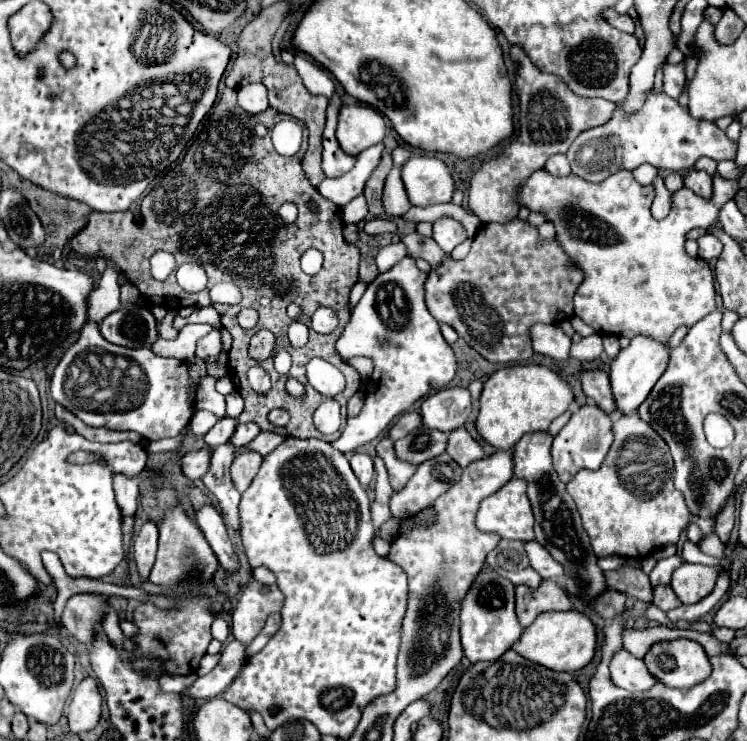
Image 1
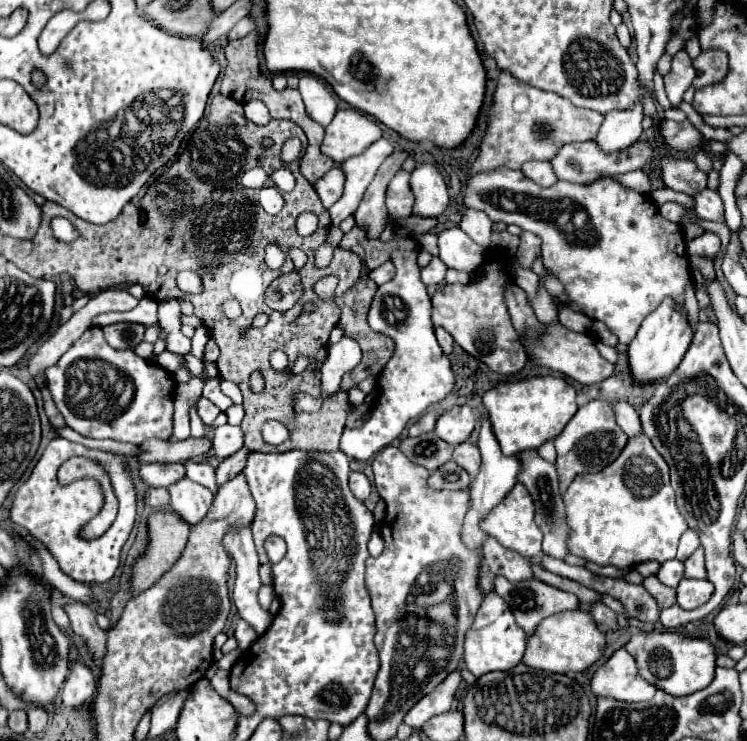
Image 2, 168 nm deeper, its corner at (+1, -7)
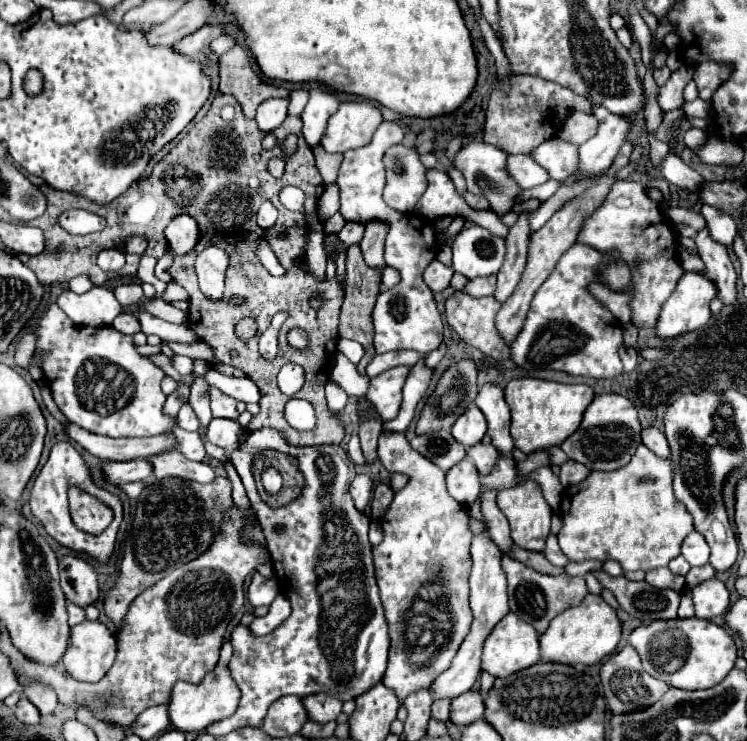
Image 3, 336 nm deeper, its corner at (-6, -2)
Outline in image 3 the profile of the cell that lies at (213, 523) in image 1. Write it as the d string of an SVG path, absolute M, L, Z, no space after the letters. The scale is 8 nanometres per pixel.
M170 449L170 453L158 453L158 457L150 457L148 461L152 463L154 475L158 479L182 477L182 479L192 479L192 481L202 481L202 483L208 483L214 479L214 471L208 463L190 461L182 457L182 453L176 449Z

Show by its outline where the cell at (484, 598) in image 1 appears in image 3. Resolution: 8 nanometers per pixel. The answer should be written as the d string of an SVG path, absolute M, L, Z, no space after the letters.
M508 613L490 633L490 637L484 643L484 655L482 655L482 669L488 671L494 677L508 677L512 673L518 673L530 665L536 665L540 661L540 645L538 645L538 633L534 627L524 623L516 613Z

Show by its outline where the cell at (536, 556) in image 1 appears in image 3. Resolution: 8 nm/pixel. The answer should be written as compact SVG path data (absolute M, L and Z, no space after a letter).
M602 571L594 573L602 587L610 589L618 599L620 607L640 619L640 621L658 621L658 619L676 619L680 605L680 593L674 589L654 589L646 581L634 583L626 577L610 577Z

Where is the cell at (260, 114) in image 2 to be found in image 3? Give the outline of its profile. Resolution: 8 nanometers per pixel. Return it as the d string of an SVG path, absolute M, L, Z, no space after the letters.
M268 99L256 111L258 129L264 133L274 131L288 117L289 99Z

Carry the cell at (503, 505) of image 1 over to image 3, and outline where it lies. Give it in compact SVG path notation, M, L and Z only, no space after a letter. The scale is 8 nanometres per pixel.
M526 479L522 485L510 487L510 489L502 489L498 493L498 507L502 509L502 513L508 517L510 521L510 537L516 545L530 549L530 551L542 551L546 537L550 535L550 517L552 511L542 495L542 489L536 481Z

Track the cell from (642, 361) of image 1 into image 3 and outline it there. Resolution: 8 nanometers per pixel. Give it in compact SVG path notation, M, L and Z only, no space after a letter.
M686 271L676 289L672 291L672 295L668 297L668 301L664 303L662 311L660 311L660 319L656 323L656 333L660 337L678 337L682 333L700 329L708 319L710 319L710 301L716 297L716 285L714 281L710 281L704 273L698 271Z

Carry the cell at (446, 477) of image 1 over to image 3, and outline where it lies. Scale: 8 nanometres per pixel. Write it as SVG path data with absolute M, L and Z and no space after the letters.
M464 459L446 473L448 493L464 507L470 507L480 495L480 473L472 461Z

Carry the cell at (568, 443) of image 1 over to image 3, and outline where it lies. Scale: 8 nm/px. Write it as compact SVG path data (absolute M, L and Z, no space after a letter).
M608 393L596 397L590 403L580 427L560 447L572 461L586 465L590 471L614 471L630 463L636 447L642 443L640 431L642 427L634 405L630 405L630 401L626 401L622 395Z

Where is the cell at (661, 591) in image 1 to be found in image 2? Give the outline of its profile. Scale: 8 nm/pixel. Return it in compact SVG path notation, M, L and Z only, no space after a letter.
M655 576L645 578L645 580L643 580L643 586L645 586L647 592L657 600L657 604L659 604L661 610L663 610L663 608L669 608L669 606L673 606L673 604L677 602L677 600L675 600L675 590L663 586Z

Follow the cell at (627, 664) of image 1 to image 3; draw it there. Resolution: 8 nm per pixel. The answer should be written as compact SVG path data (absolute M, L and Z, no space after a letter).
M630 645L622 647L620 651L616 651L608 657L608 661L600 669L600 681L604 687L604 697L606 697L608 709L612 713L634 713L638 709L646 709L654 701L658 701L662 697L662 693L666 693L666 689L668 689L666 683L654 679L652 675L648 675L642 669L640 657Z

